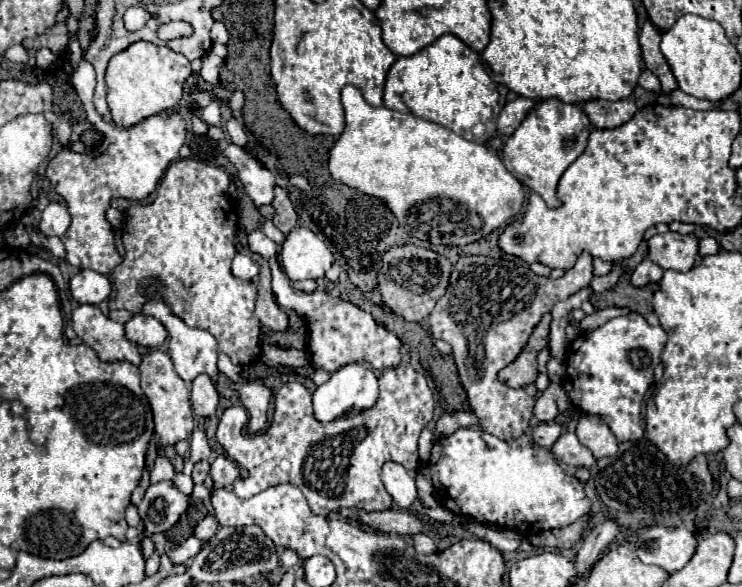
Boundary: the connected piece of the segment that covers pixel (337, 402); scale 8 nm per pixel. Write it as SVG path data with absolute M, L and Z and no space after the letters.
M350 363L340 367L330 375L326 383L322 383L312 397L314 403L314 415L318 421L334 421L336 417L342 417L350 411L360 411L360 409L370 409L378 399L378 377L376 373L360 363Z

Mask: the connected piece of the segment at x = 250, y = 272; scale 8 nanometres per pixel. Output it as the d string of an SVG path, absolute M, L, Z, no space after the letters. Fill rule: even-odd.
M238 253L238 255L234 257L234 261L232 261L232 273L234 273L234 277L238 277L238 279L254 281L254 279L258 277L258 271L260 271L258 263L256 263L254 259L250 259L248 255Z

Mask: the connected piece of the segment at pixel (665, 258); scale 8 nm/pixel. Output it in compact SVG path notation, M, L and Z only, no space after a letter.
M668 231L662 235L654 235L648 241L648 247L648 257L662 269L686 273L694 267L694 261L698 257L698 239L694 235L680 235Z

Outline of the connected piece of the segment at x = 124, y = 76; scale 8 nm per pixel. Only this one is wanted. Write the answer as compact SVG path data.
M146 41L132 43L128 49L110 59L106 71L106 85L108 85L106 101L110 107L112 121L128 129L146 117L172 109L174 105L178 105L184 93L184 81L190 75L192 75L190 61L184 55L168 47L158 47Z

